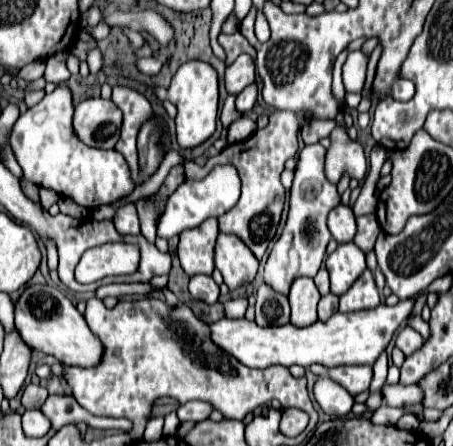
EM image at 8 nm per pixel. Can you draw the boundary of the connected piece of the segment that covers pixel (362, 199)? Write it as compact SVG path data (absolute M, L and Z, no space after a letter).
M369 176L369 178L365 180L365 184L363 184L363 188L361 188L361 196L359 196L357 202L353 204L353 212L355 212L357 216L369 214L369 212L375 210L375 206L377 206L375 180L377 180L377 176Z

